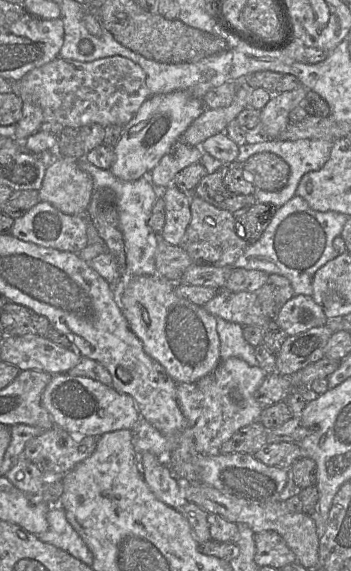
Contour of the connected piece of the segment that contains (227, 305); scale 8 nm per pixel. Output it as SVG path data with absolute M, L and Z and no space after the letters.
M221 289L202 307L217 318L243 327L264 328L271 321L263 314L255 292L230 292Z

